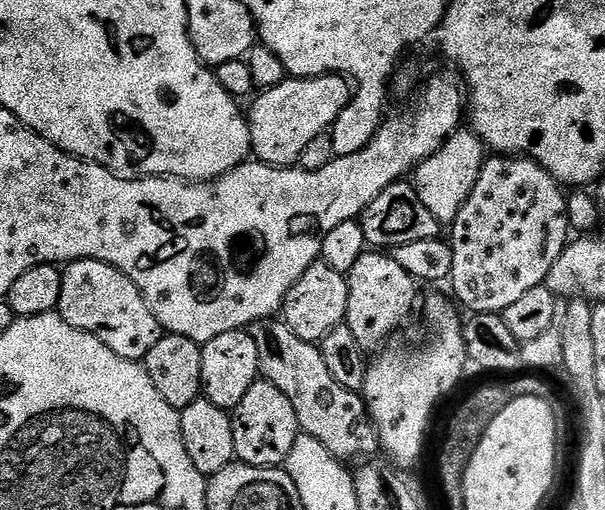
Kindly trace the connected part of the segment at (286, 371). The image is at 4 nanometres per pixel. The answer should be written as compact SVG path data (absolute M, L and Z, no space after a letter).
M280 318L260 320L251 325L250 331L258 346L261 377L278 386L278 390L290 398L303 435L318 438L318 442L342 462L377 455L376 427L366 418L363 395L346 390L346 386L334 379L317 345L298 338L298 334Z

